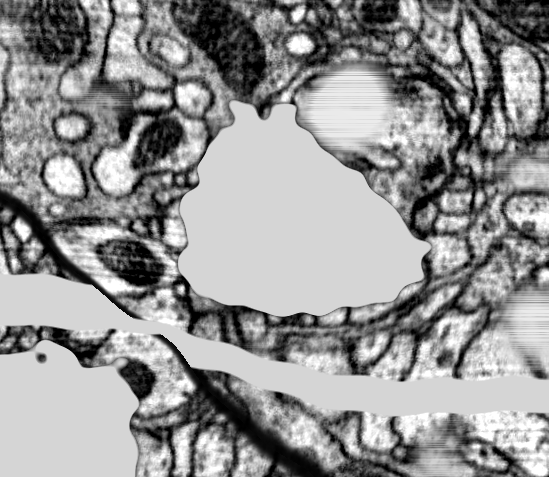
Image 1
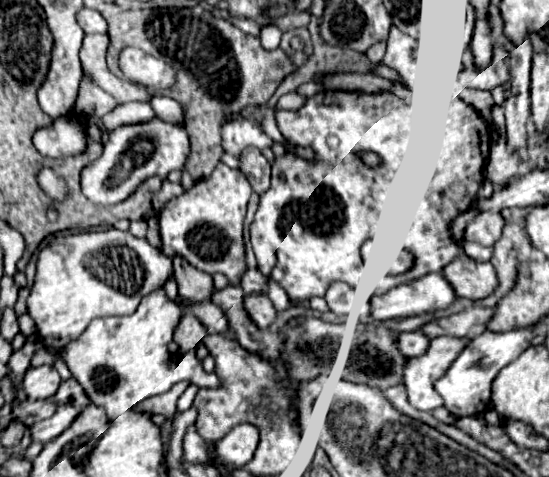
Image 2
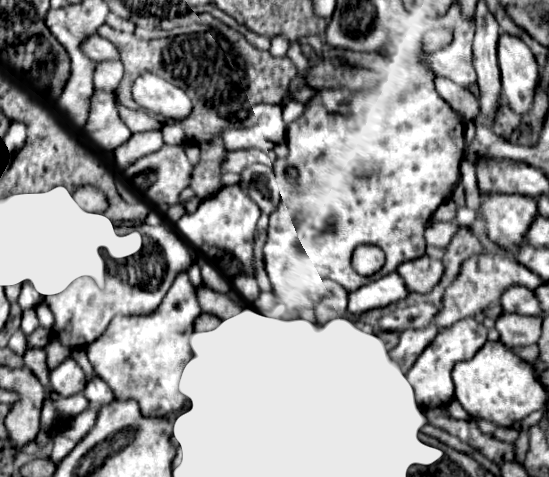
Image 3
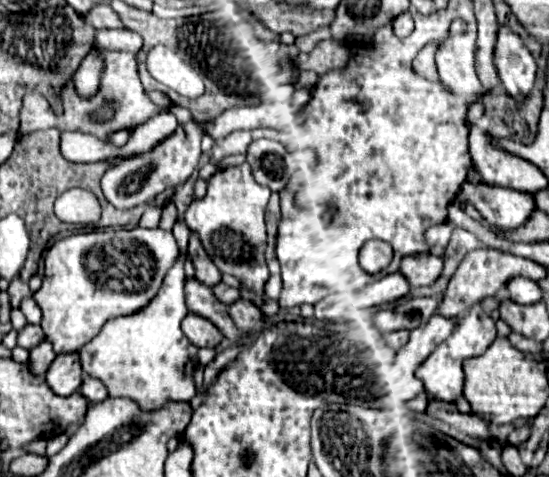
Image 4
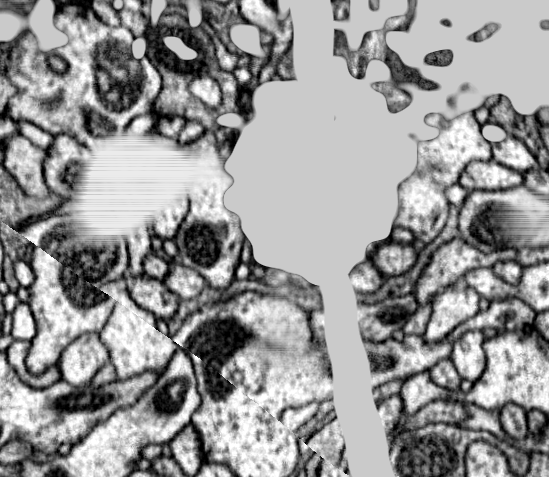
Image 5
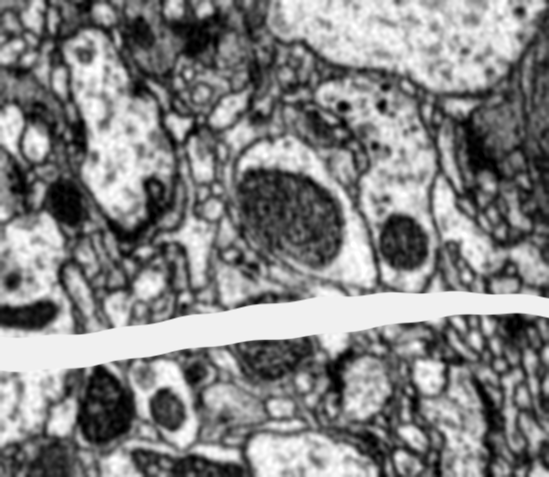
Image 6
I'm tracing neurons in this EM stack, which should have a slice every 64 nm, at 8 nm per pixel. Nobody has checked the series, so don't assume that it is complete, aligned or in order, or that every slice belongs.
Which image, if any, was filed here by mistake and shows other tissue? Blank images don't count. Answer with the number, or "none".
6

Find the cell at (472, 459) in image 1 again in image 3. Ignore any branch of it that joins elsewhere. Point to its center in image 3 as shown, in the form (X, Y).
(509, 435)

